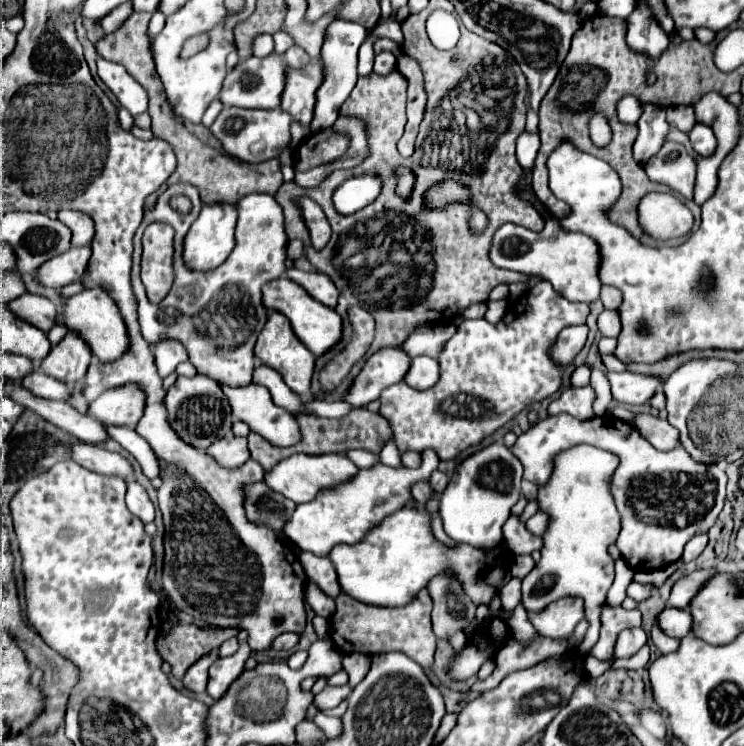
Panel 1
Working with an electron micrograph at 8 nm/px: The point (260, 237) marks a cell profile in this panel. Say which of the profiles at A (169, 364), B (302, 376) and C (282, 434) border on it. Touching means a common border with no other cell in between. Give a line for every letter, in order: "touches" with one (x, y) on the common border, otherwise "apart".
A: touches (177, 341)
B: touches (259, 334)
C: touches (236, 386)

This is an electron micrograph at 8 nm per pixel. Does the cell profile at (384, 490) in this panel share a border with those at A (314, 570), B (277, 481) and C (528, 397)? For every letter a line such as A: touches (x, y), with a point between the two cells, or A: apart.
A: touches (312, 553)
B: touches (327, 488)
C: touches (435, 452)

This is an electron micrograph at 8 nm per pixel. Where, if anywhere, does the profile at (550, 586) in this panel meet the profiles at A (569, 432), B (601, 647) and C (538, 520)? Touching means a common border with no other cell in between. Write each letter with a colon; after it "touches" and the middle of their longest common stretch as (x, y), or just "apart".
A: touches (610, 481)
B: touches (599, 628)
C: touches (547, 521)

